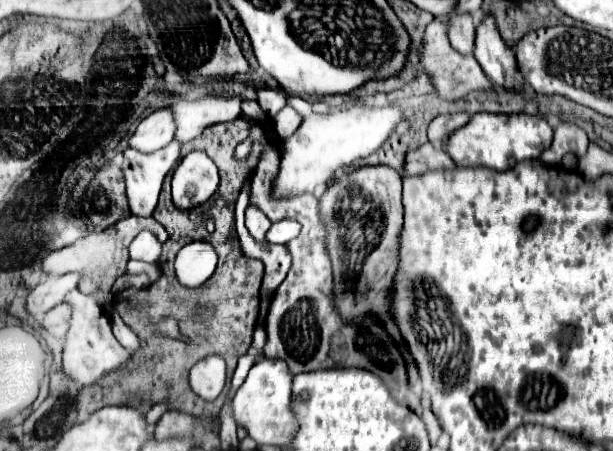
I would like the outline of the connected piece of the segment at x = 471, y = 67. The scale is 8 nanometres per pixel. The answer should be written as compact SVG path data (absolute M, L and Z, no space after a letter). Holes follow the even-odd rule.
M436 17L424 31L422 37L422 55L420 55L420 69L430 75L430 79L438 85L434 85L444 97L444 101L458 101L464 99L468 93L472 91L480 91L480 89L492 89L490 79L484 75L484 71L480 69L478 61L474 57L464 57L458 51L452 49L450 41L448 41L448 19L446 17ZM444 83L444 85L440 85Z

